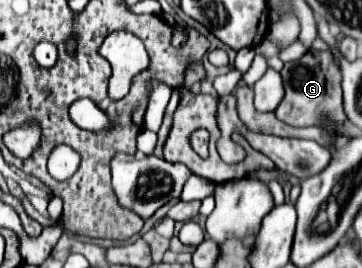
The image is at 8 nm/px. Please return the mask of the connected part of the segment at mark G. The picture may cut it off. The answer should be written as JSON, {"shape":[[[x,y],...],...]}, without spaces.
{"shape":[[[308,51],[302,59],[286,63],[280,71],[284,79],[284,99],[276,109],[276,117],[294,127],[324,125],[324,123],[344,123],[346,113],[342,109],[342,87],[340,69],[328,51]]]}

